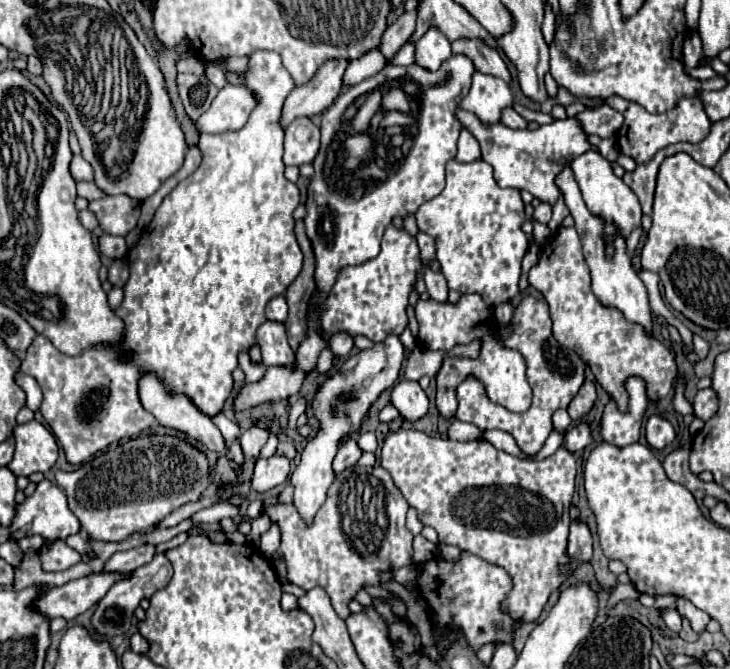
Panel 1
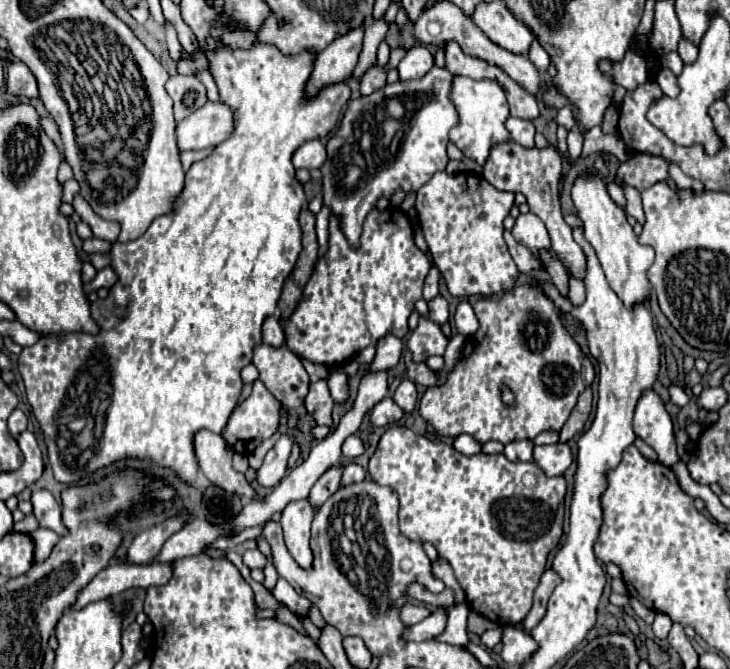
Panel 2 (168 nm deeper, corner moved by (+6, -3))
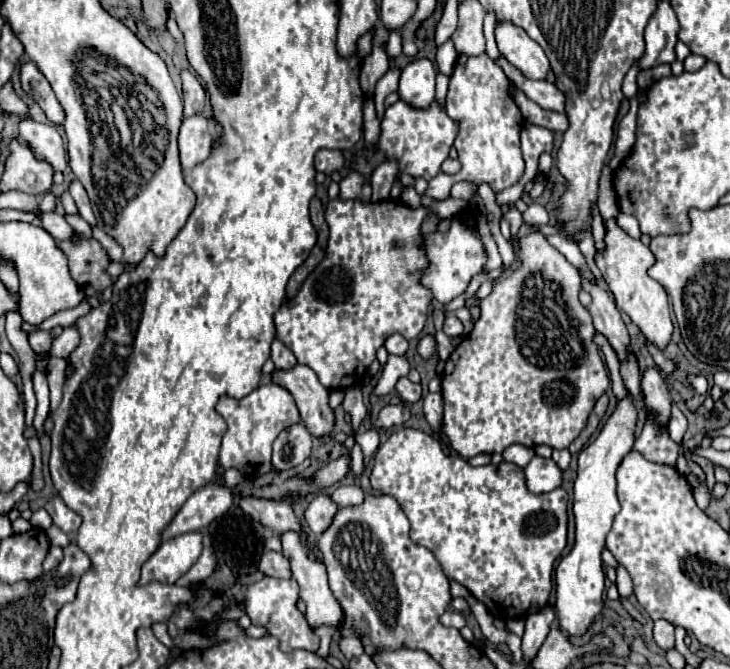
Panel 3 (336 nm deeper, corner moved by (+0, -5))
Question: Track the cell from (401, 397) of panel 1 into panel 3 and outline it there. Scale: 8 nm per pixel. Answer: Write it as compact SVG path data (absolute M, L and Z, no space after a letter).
M401 377L397 381L397 393L401 395L403 403L417 403L421 399L421 385L411 383L407 377Z

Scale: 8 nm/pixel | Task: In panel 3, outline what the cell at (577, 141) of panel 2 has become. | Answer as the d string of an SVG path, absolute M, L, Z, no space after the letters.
M605 165L599 179L599 197L597 197L597 205L599 205L599 211L601 211L603 223L607 221L607 217L615 217L619 213L617 207L615 207L613 177L613 170Z

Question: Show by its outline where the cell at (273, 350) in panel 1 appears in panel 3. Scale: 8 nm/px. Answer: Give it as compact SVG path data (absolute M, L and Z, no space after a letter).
M297 363L289 371L273 371L271 377L275 385L281 385L293 395L301 419L313 435L327 435L333 429L333 411L327 405L329 389L319 383L311 367Z

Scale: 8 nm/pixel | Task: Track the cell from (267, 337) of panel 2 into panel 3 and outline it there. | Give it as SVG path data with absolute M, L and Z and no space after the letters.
M277 337L271 343L271 359L273 359L277 369L291 369L293 365L297 365L295 355L291 353L291 349L287 349Z

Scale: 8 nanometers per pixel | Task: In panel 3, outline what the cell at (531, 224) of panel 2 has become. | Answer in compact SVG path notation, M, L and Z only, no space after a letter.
M523 223L517 239L521 267L501 279L491 295L481 301L481 317L475 329L455 347L441 377L441 433L449 437L451 447L465 459L479 453L503 453L513 443L567 449L585 427L595 401L609 385L607 367L601 361L599 347L593 343L595 329L591 315L577 299L581 289L577 269L547 241L537 225Z

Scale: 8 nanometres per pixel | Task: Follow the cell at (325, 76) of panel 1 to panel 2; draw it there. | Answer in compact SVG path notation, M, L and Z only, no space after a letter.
M365 25L353 31L347 31L345 35L339 35L333 43L329 43L329 47L325 47L317 55L315 69L307 83L307 93L311 97L317 95L321 87L339 83L351 77L363 47L363 31L365 31Z

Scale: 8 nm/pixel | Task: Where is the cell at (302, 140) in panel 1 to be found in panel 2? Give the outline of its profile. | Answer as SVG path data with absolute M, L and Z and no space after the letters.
M313 139L313 141L303 143L303 145L295 151L295 155L293 155L293 165L295 165L297 169L301 169L301 167L305 167L305 169L319 169L319 167L323 167L325 159L327 159L325 145L323 145L321 141Z

